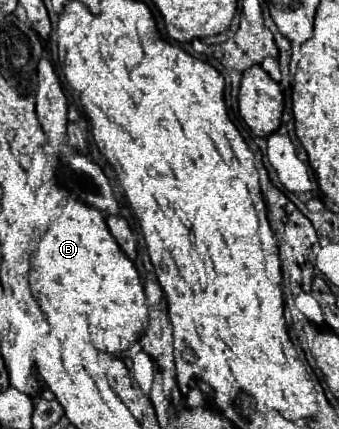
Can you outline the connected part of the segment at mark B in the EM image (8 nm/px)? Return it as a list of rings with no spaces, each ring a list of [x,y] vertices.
[[[70,198],[68,206],[58,216],[56,224],[44,234],[38,244],[38,272],[50,302],[64,312],[82,312],[90,322],[90,336],[98,350],[120,354],[132,344],[138,344],[150,324],[150,302],[146,290],[132,260],[122,252],[116,238],[110,234],[104,214],[94,208],[82,206],[76,198]]]

